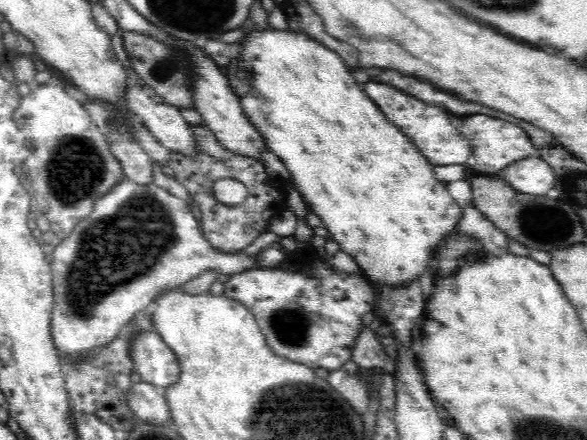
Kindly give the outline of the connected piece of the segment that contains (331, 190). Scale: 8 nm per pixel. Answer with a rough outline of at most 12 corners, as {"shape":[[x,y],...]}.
{"shape":[[274,28],[226,66],[368,281],[463,210],[333,50]]}

